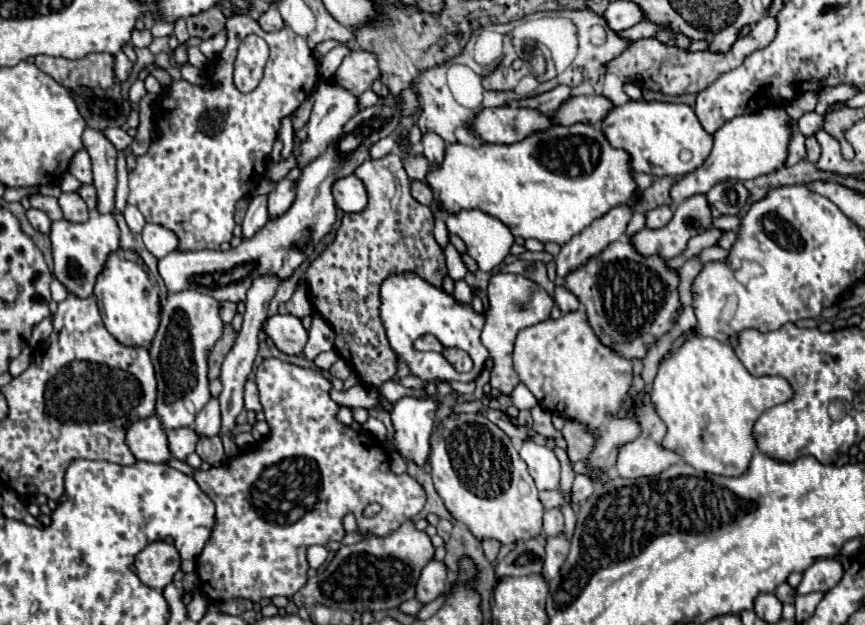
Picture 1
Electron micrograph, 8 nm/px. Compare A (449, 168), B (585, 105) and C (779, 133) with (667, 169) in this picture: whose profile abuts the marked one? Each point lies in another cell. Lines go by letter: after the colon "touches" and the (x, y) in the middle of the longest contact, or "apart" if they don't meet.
A: touches (618, 147)
B: touches (606, 115)
C: touches (703, 160)

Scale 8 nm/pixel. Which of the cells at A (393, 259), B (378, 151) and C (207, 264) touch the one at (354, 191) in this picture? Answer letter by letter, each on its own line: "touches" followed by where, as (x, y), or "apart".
A: touches (366, 192)
B: apart
C: touches (334, 185)

